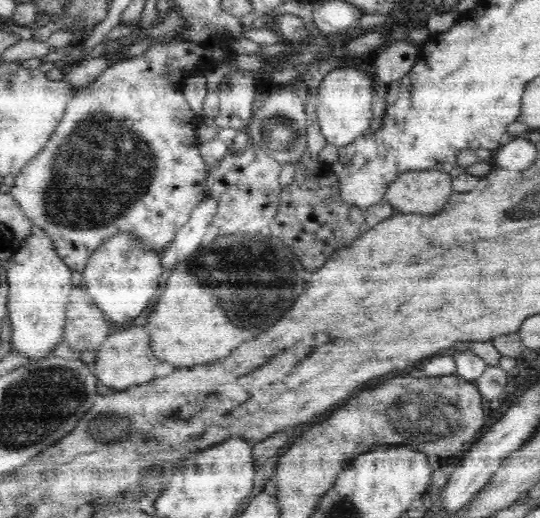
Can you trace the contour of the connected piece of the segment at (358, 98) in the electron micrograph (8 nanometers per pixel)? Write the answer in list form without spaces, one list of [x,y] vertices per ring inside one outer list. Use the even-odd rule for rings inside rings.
[[[359,65],[336,69],[324,77],[315,95],[313,110],[317,114],[320,132],[326,142],[340,148],[369,133],[374,77],[374,74],[360,70]]]

